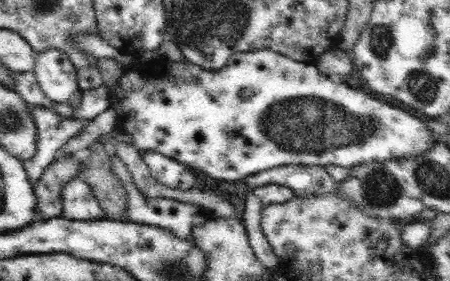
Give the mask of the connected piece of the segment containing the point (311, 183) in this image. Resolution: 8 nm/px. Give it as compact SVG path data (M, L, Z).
M303 164L282 165L259 171L259 173L247 176L245 183L249 185L252 191L256 187L270 183L285 185L299 197L305 197L312 193L333 192L337 185L337 182L329 176L325 166Z

